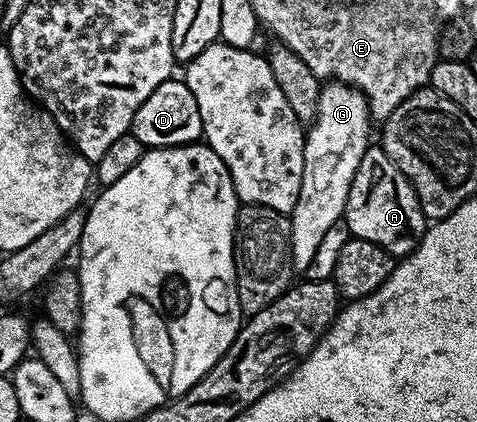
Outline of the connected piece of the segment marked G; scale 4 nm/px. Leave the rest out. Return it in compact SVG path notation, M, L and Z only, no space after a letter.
M328 83L321 88L318 115L307 126L304 138L302 187L298 191L298 203L294 203L290 214L293 270L308 270L310 259L314 259L326 231L343 218L354 171L358 171L362 155L370 148L368 121L368 100L357 89L339 83Z

